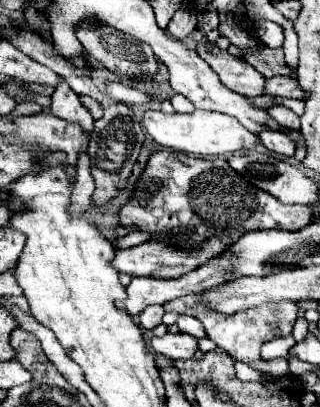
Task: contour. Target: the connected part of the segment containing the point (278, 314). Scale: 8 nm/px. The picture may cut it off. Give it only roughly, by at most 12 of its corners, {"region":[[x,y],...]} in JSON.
{"region":[[196,295],[166,311],[192,315],[232,359],[260,367],[260,345],[286,337],[294,301],[236,315],[206,309]]}

